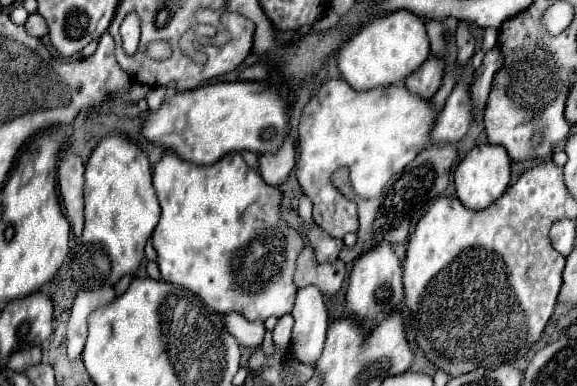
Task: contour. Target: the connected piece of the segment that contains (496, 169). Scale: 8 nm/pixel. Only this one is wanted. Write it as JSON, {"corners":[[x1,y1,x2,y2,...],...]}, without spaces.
{"corners":[[494,144,474,146,454,170,454,184,460,202,464,202,464,206,472,210,484,210,492,202,496,202,510,184,510,162,512,160,508,158,508,152,504,152,504,148,500,146]]}

